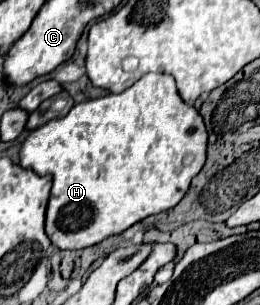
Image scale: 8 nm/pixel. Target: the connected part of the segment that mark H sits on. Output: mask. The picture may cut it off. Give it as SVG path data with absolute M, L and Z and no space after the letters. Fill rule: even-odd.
M146 73L122 93L76 103L66 117L50 119L30 131L20 147L18 165L38 175L52 173L54 185L46 207L46 235L58 249L84 249L126 231L148 215L178 205L192 177L204 165L206 141L208 133L202 115L180 99L174 79L162 73Z

